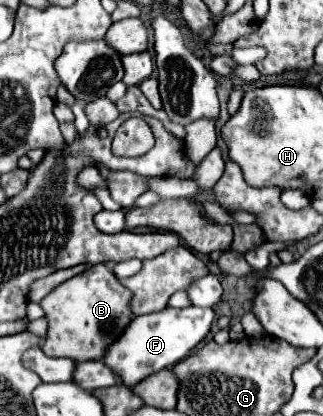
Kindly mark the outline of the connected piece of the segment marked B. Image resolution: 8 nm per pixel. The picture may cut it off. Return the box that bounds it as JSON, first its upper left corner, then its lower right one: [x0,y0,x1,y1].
[40,265,132,361]

